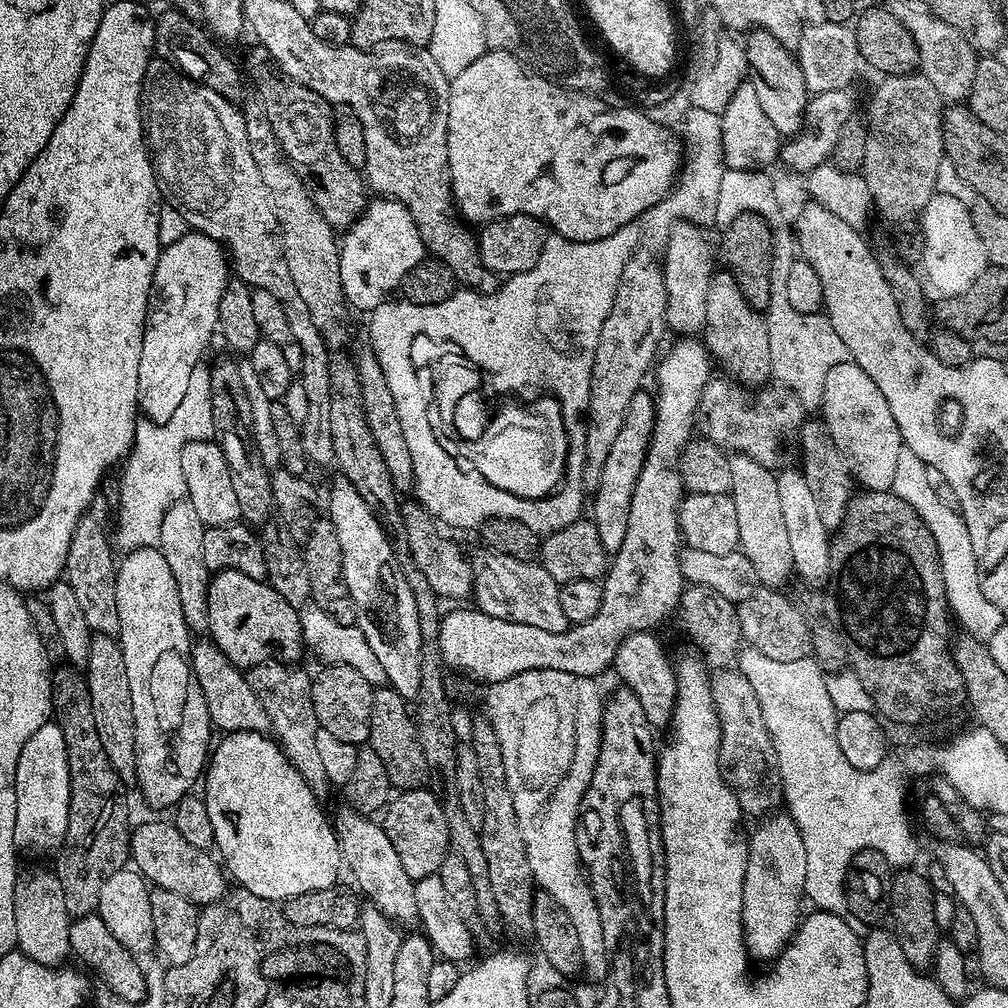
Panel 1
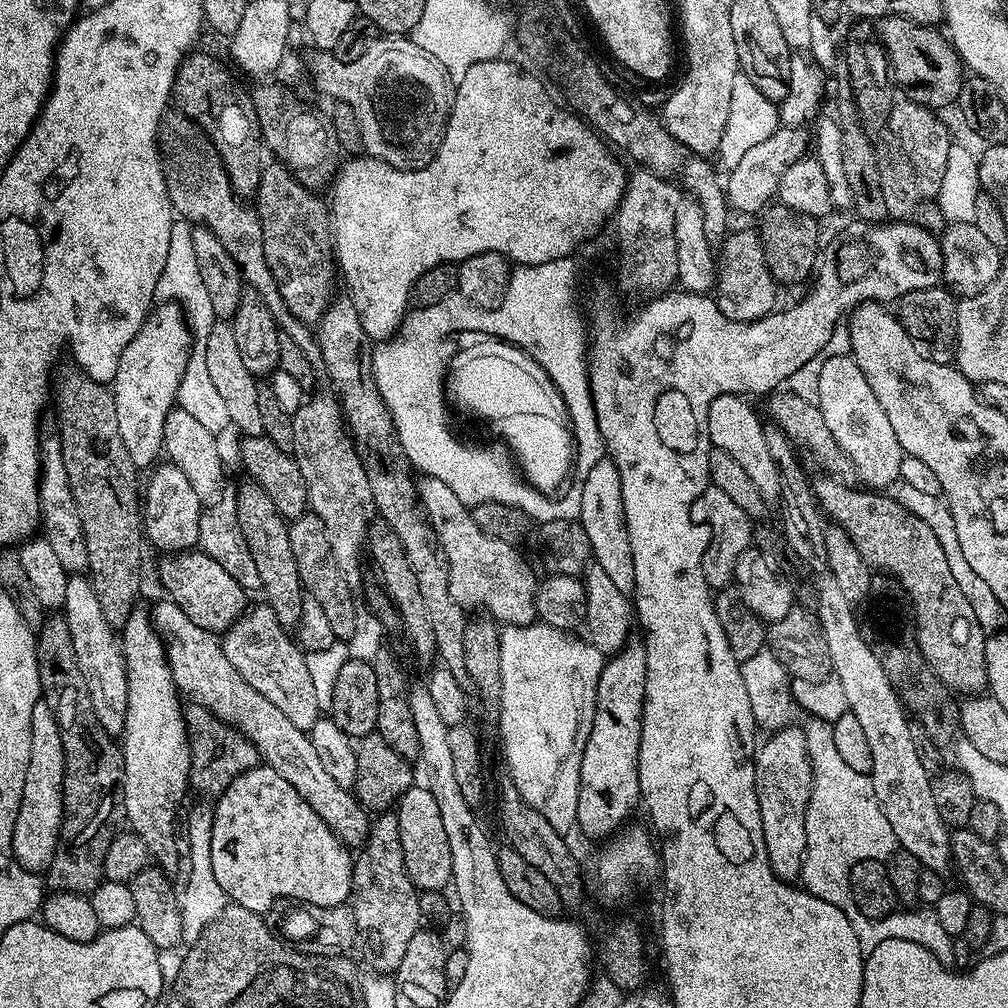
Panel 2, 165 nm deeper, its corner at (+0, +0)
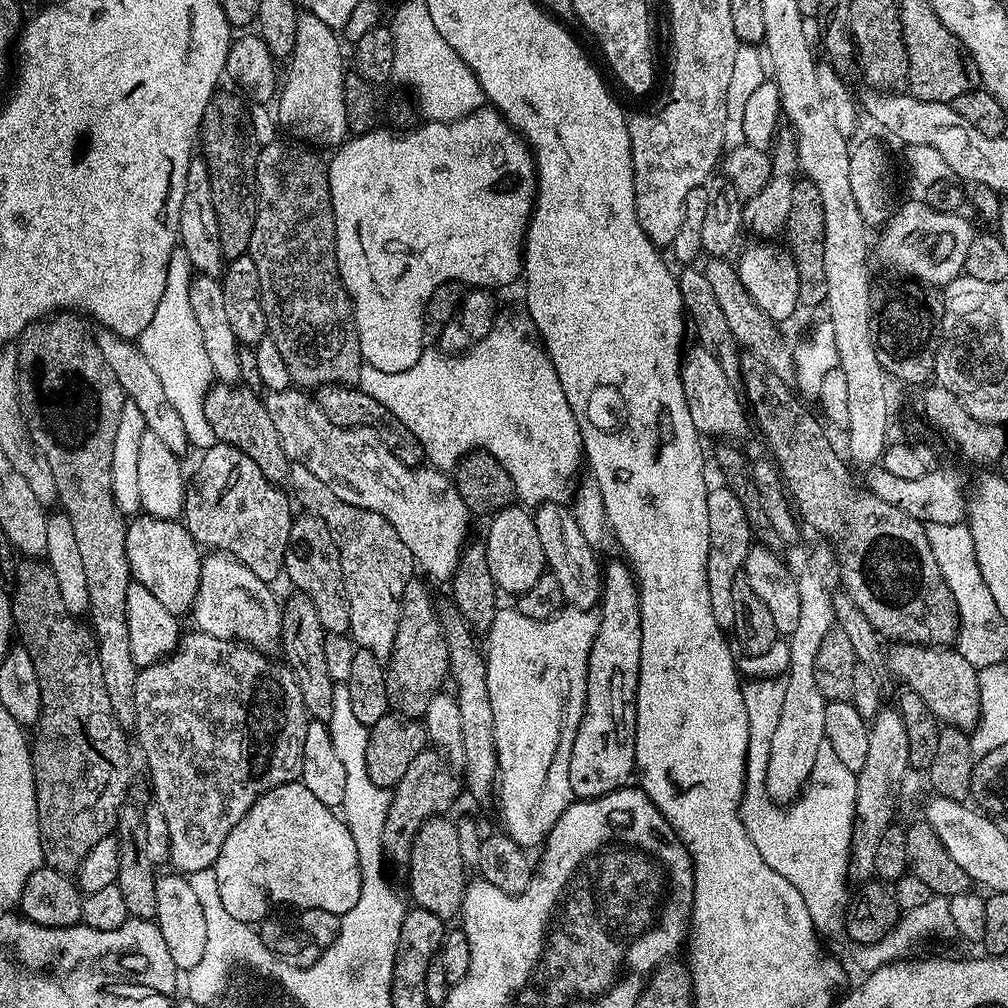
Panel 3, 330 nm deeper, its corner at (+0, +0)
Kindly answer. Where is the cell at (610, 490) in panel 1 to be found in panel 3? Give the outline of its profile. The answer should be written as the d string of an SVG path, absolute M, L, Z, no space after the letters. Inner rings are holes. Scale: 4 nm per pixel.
M623 559L612 560L605 565L602 575L604 578L604 591L600 594L600 602L598 605L598 623L596 633L594 634L594 646L590 646L590 654L588 655L588 677L586 678L586 686L584 687L584 713L582 714L582 722L578 726L578 734L574 738L574 746L570 754L570 786L572 787L573 797L582 800L593 800L596 796L605 796L614 790L625 787L629 783L628 780L633 779L636 772L636 687L638 686L638 678L640 677L640 651L642 650L642 614L640 613L640 589L638 581L629 565Z

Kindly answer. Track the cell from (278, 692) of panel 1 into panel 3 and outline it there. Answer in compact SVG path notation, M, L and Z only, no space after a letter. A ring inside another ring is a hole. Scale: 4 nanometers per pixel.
M210 552L201 559L199 588L195 602L192 603L191 619L196 619L195 627L206 634L214 634L216 638L239 640L260 652L275 653L280 646L280 613L281 601L276 601L273 588L267 581L258 578L252 570L242 566L232 556L224 553Z

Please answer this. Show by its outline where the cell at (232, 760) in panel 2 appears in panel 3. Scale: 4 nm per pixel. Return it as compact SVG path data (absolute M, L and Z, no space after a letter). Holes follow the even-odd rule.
M199 630L191 631L185 631L181 635L179 644L169 656L139 669L134 682L134 714L136 715L134 736L140 739L140 748L144 751L145 762L148 763L148 772L152 775L151 799L164 816L169 830L168 859L171 866L176 867L173 869L180 874L191 874L213 867L222 850L222 842L226 842L230 830L238 826L238 822L250 810L250 806L254 806L254 802L258 802L258 798L262 798L270 790L299 781L302 774L302 746L306 746L306 730L310 719L306 706L302 702L302 690L298 690L296 676L289 670L287 664L273 658L269 653L242 644L239 640L216 638L214 634L206 634Z

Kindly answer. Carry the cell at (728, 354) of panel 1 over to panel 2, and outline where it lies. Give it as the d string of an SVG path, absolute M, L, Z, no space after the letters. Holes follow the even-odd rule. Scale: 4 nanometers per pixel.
M740 228L737 232L729 231L718 252L714 289L714 299L722 314L726 314L726 318L745 322L760 320L764 316L769 316L777 307L776 291L778 291L778 285L766 266L759 231L752 229L751 232L748 228Z

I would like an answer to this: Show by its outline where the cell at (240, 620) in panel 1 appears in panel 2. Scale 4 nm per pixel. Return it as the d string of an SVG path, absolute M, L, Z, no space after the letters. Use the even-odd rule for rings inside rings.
M185 550L163 557L160 564L160 580L164 583L167 599L172 600L190 622L202 626L202 630L213 634L223 634L237 618L243 616L249 607L249 597L242 586L214 562L205 552Z

